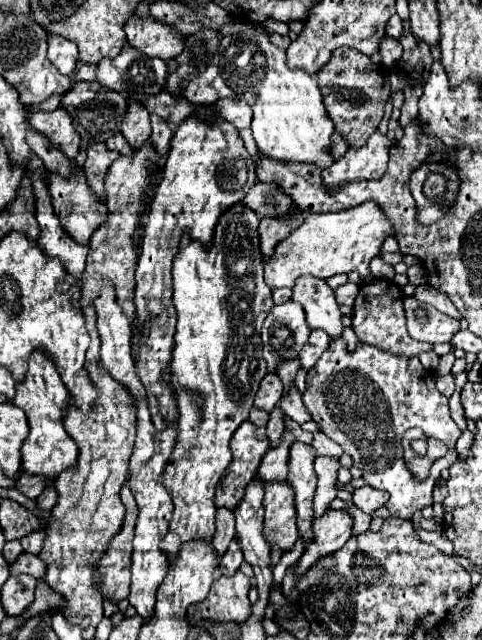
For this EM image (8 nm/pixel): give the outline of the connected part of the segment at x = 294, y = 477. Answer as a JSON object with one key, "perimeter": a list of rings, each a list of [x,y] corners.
{"perimeter":[[[299,441],[291,445],[287,481],[295,489],[297,527],[299,527],[299,535],[303,537],[303,541],[309,539],[309,535],[313,535],[313,529],[311,529],[311,523],[315,519],[313,497],[315,497],[315,487],[317,487],[317,475],[313,471],[315,457],[317,453],[313,447],[303,445]]]}

